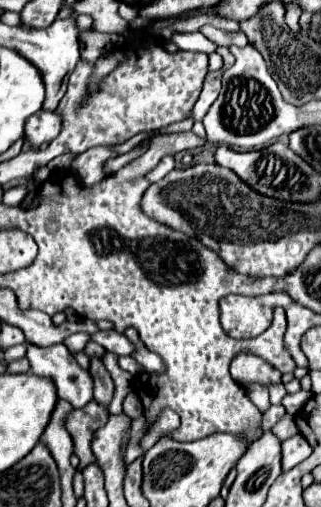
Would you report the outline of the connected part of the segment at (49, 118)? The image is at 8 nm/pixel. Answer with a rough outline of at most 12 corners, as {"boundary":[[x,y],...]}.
{"boundary":[[41,110],[25,124],[33,148],[49,144],[61,132],[55,110]]}

